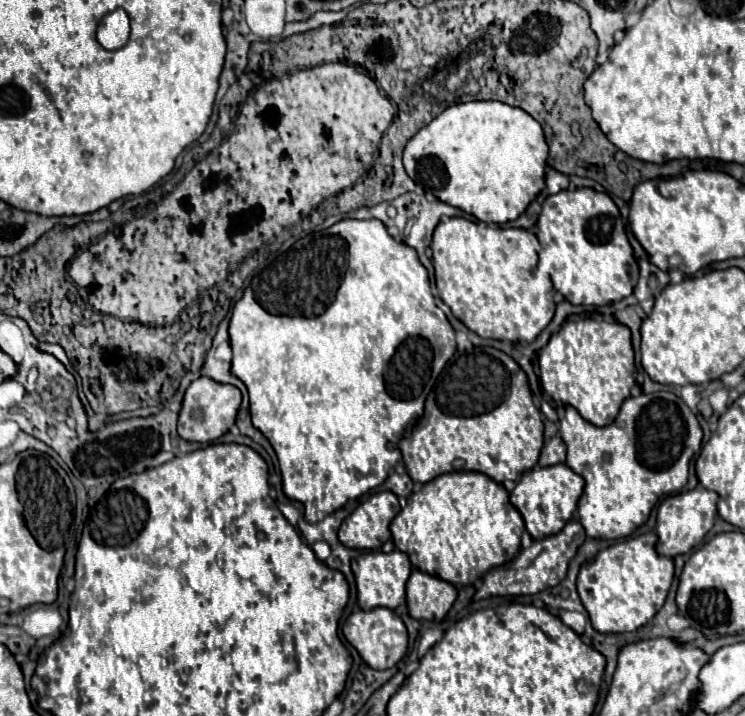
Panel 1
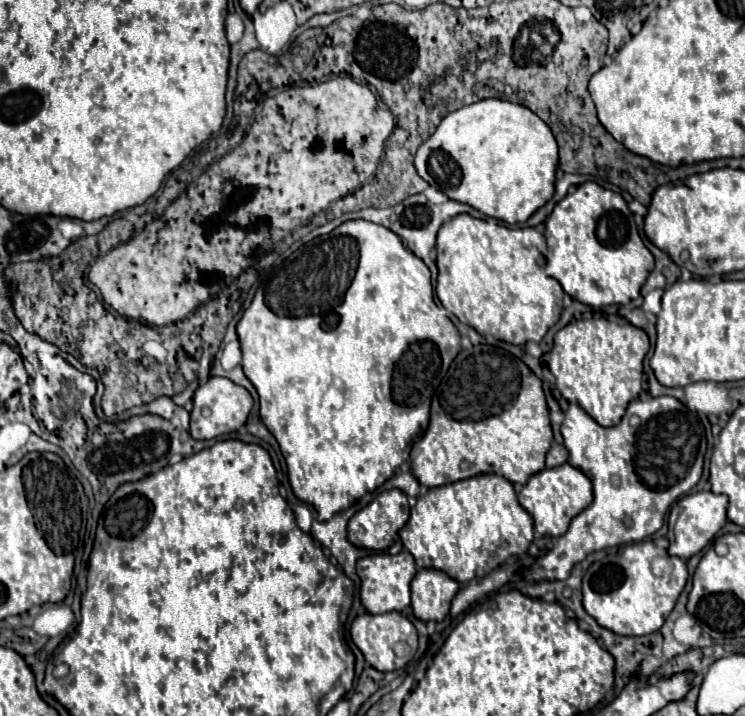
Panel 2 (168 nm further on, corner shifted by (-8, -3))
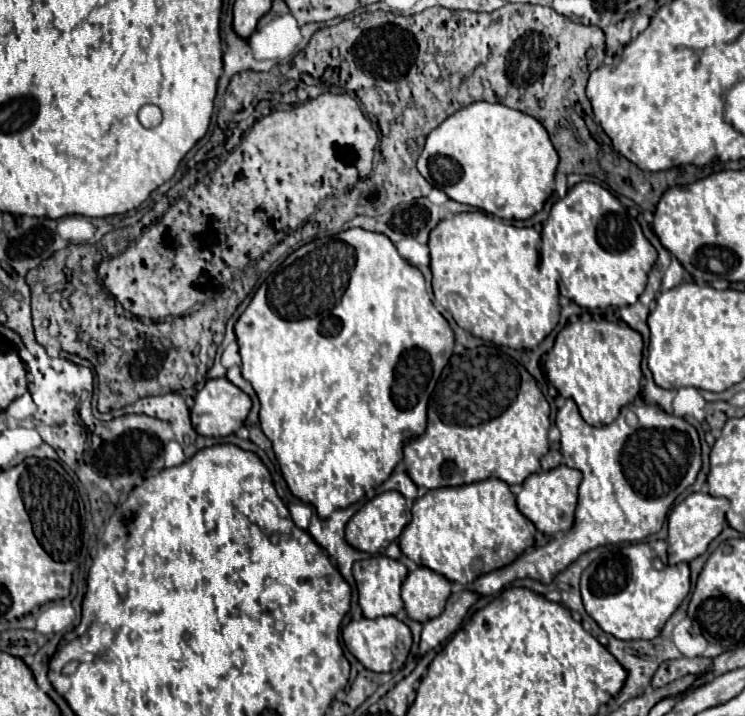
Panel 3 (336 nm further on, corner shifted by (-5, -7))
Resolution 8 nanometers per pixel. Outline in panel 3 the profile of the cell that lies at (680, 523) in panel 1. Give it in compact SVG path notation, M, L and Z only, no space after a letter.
M693 492L683 502L673 506L669 514L669 538L667 538L669 564L691 562L693 558L701 556L711 544L711 540L717 538L719 532L723 530L725 510L727 510L725 498L713 498L711 494L705 494L705 492Z

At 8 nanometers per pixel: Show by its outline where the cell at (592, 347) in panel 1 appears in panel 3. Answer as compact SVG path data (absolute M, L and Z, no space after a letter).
M589 320L565 326L547 354L545 372L561 396L575 400L583 420L591 426L611 424L621 406L631 404L641 392L643 338L627 324Z

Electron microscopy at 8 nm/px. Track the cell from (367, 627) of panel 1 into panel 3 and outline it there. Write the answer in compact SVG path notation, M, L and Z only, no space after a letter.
M381 616L375 620L369 618L361 618L361 620L353 620L343 628L343 640L347 650L369 670L373 672L391 672L391 670L399 670L411 650L411 630L397 620L395 616Z

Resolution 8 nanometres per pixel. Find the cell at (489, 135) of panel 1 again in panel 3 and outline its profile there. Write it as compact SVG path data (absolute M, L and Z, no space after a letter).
M473 102L431 130L417 160L417 168L431 186L443 190L455 202L481 208L503 220L527 220L539 212L545 200L553 194L557 162L557 150L539 120L503 104Z

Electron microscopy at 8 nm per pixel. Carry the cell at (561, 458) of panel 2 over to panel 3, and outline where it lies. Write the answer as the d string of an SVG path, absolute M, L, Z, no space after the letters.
M549 450L541 458L541 470L551 470L551 468L557 468L559 464L561 464L561 454L557 450Z

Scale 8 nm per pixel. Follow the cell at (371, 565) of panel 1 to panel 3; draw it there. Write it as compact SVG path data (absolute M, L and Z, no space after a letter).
M385 554L371 556L367 560L359 560L353 564L353 576L359 592L359 606L367 618L379 618L379 616L395 616L399 610L403 610L401 600L401 584L407 576L407 566L399 560L393 560Z

